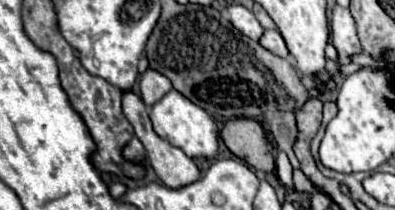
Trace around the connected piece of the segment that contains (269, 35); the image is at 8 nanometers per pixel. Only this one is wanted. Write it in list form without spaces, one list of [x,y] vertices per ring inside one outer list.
[[[264,30],[264,34],[260,36],[260,44],[266,50],[270,50],[272,54],[276,54],[276,56],[282,56],[282,58],[288,56],[286,44],[284,44],[284,40],[282,40],[282,36],[280,36],[278,30]]]

